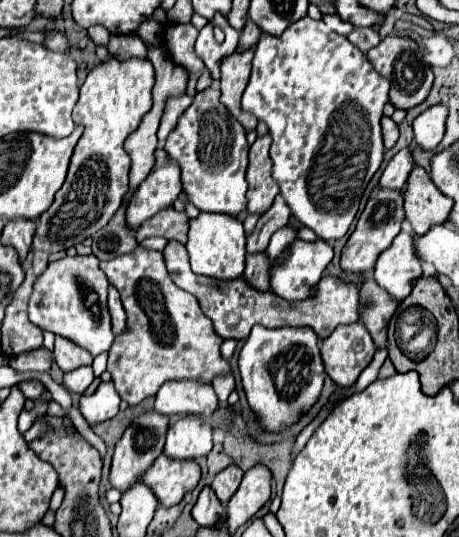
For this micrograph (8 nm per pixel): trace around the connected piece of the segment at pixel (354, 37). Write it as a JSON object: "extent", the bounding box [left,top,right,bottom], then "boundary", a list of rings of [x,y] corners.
{"extent":[348,28,380,54],"boundary":[[[372,28],[354,30],[354,32],[350,32],[350,34],[348,34],[348,38],[350,38],[350,42],[352,42],[356,48],[360,48],[364,54],[366,54],[370,48],[374,48],[374,46],[380,42],[378,32],[374,32]]]}

